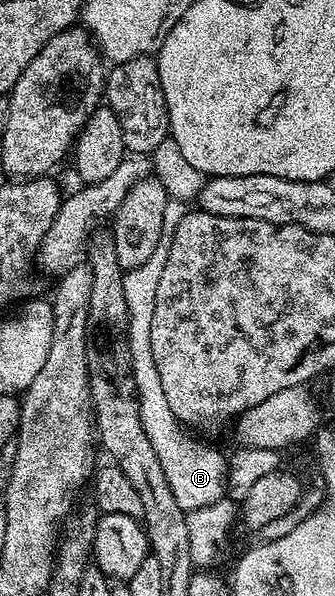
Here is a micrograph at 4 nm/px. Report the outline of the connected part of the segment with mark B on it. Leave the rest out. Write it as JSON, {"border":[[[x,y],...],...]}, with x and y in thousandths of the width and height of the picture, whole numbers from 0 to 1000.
{"border":[[[490,393],[478,406],[466,406],[463,423],[421,446],[373,451],[367,466],[373,505],[382,513],[379,564],[388,569],[400,631],[412,649],[415,701],[427,708],[430,727],[454,742],[454,753],[475,763],[478,780],[513,829],[525,832],[528,842],[555,861],[597,856],[597,849],[633,849],[633,842],[672,832],[716,846],[734,839],[764,807],[797,795],[833,790],[839,760],[821,752],[713,750],[681,775],[675,795],[672,768],[639,752],[576,745],[555,733],[558,720],[501,681],[499,663],[490,661],[487,643],[478,641],[475,622],[457,604],[451,552],[454,520],[466,515],[466,487],[478,482],[490,440],[501,440],[504,418],[507,398]]]}

